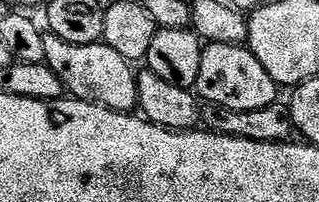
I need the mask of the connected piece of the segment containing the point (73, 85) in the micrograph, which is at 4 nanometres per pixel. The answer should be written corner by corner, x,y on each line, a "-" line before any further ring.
53,34
44,35
46,65
56,70
56,78
64,82
67,93
73,99
87,100
117,112
133,113
138,108
138,78
131,61
126,60
105,42
97,44
73,44

